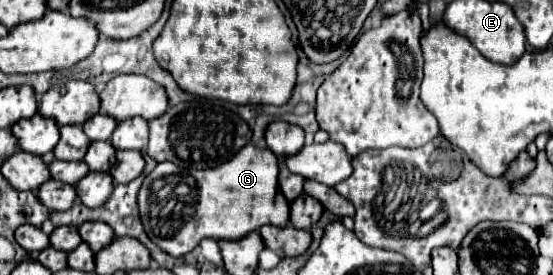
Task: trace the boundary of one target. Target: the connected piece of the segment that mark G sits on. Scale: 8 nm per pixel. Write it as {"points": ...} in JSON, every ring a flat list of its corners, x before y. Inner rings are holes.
{"points":[[254,144,244,146,240,154,232,160,224,162,212,170,192,170,192,168,178,168,172,162,158,164,142,182,138,192,140,216,146,234,150,240,166,250,170,256,184,256,188,254,202,238,216,238,216,240,236,240,244,238,244,234,260,230,264,224,274,226,288,226,290,224,290,202,280,194,278,184,278,158,268,148,256,148]]}

